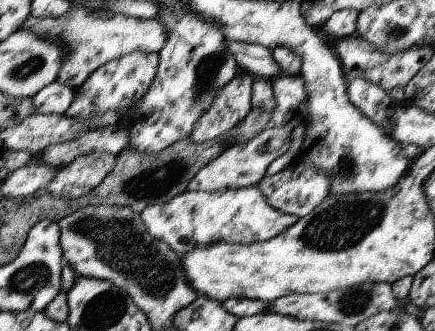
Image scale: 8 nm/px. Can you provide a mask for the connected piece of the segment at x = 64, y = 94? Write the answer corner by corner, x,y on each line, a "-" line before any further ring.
56,80
33,96
35,112
41,115
64,115
75,99
76,93
76,89

